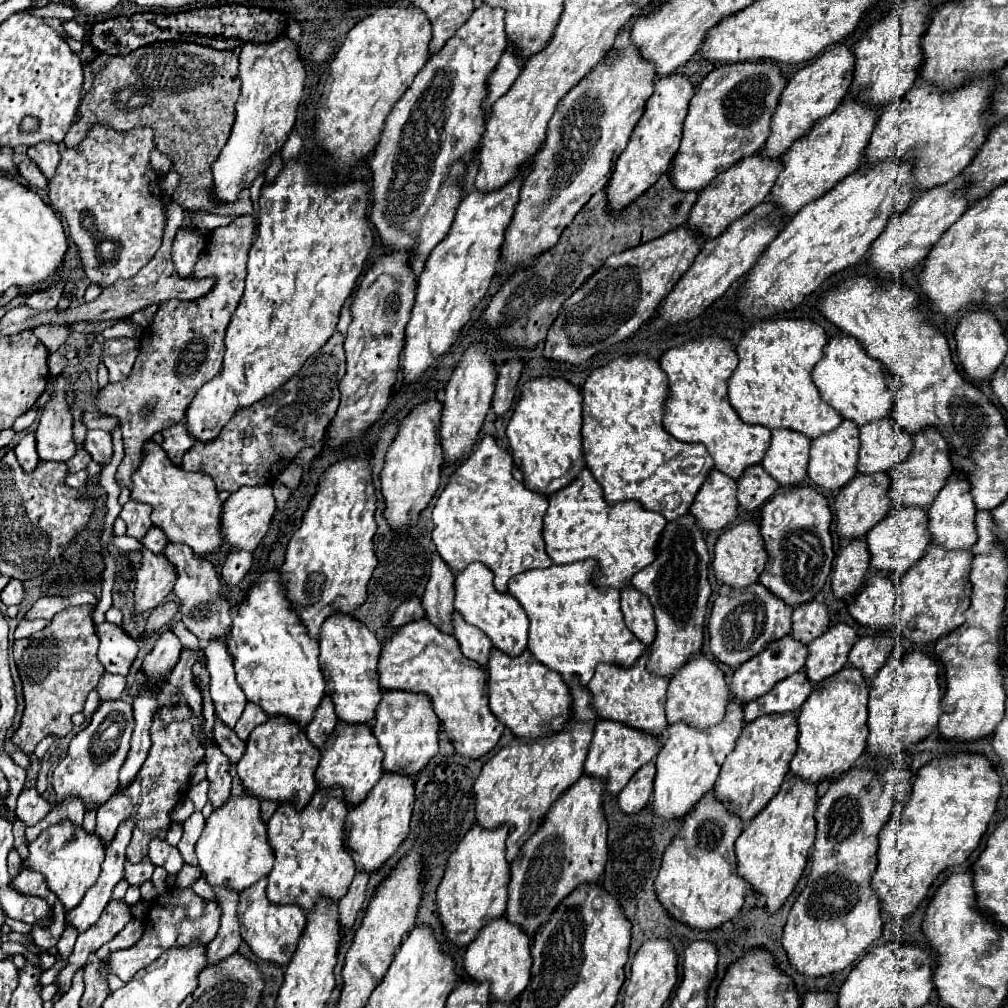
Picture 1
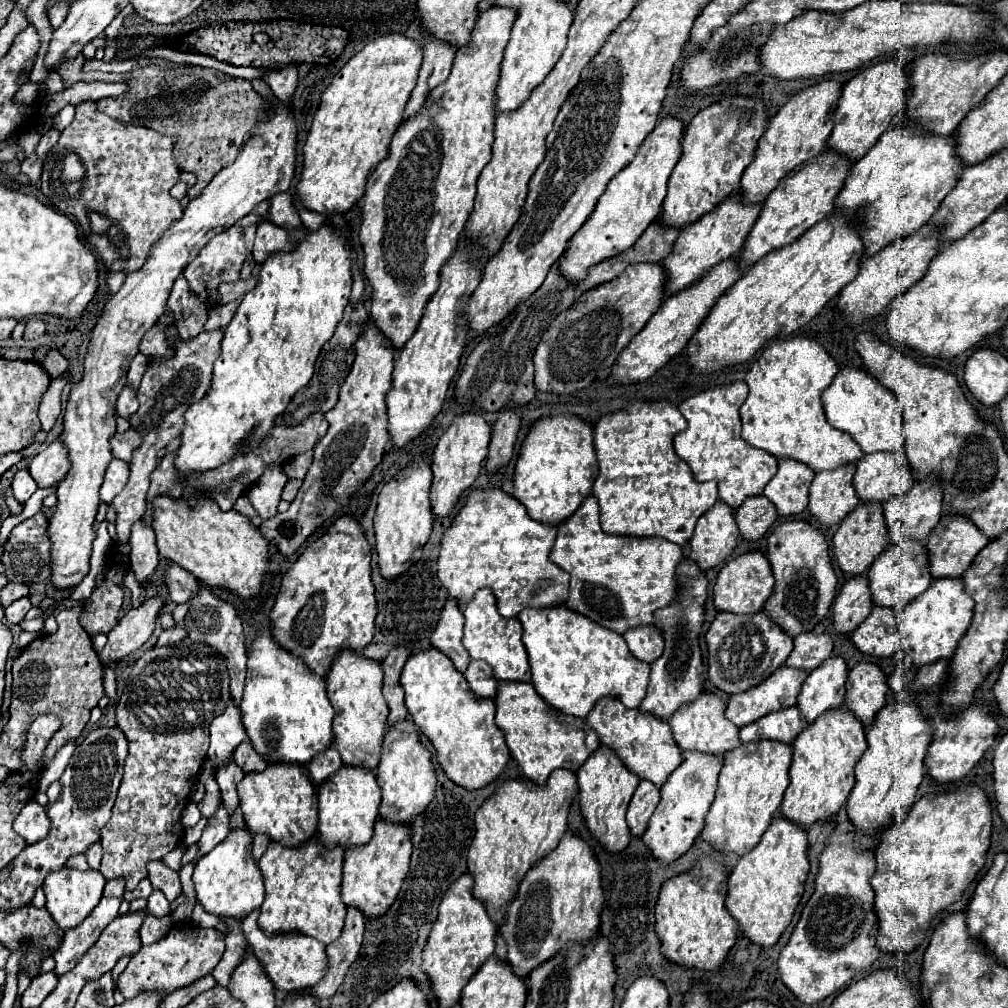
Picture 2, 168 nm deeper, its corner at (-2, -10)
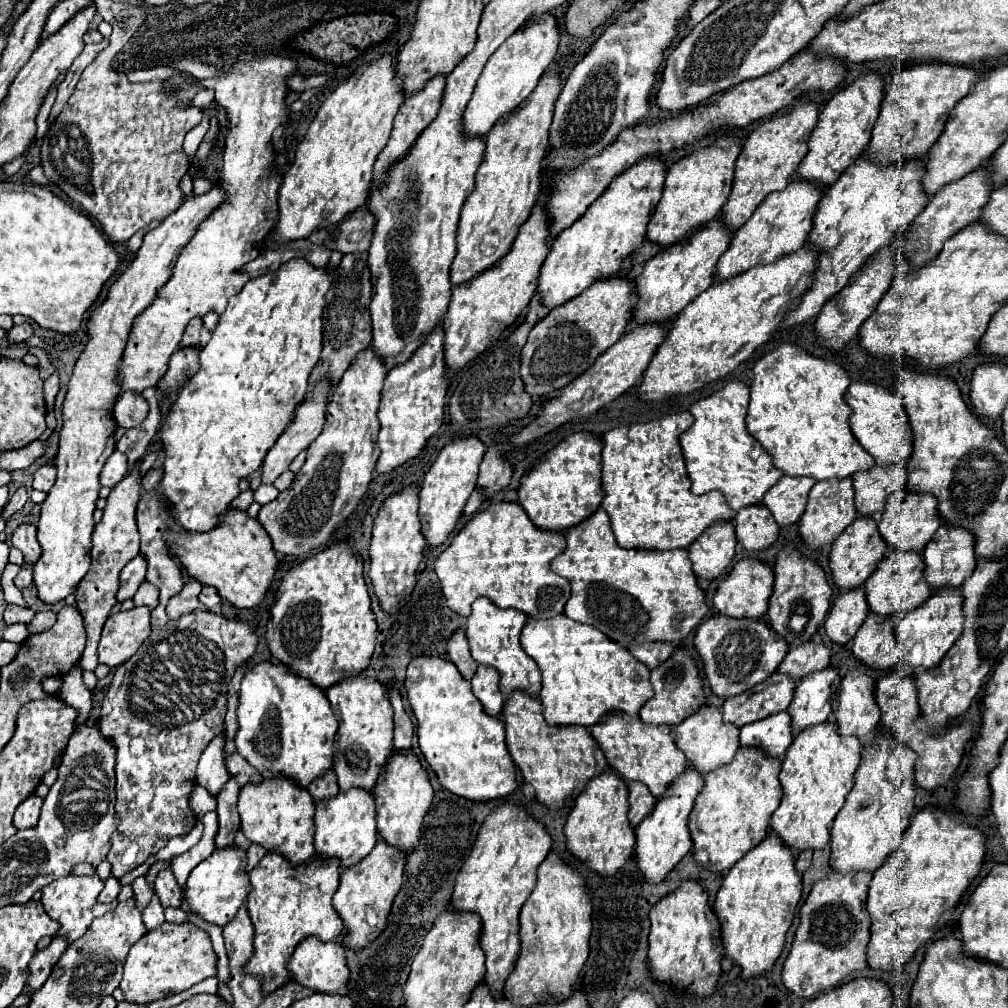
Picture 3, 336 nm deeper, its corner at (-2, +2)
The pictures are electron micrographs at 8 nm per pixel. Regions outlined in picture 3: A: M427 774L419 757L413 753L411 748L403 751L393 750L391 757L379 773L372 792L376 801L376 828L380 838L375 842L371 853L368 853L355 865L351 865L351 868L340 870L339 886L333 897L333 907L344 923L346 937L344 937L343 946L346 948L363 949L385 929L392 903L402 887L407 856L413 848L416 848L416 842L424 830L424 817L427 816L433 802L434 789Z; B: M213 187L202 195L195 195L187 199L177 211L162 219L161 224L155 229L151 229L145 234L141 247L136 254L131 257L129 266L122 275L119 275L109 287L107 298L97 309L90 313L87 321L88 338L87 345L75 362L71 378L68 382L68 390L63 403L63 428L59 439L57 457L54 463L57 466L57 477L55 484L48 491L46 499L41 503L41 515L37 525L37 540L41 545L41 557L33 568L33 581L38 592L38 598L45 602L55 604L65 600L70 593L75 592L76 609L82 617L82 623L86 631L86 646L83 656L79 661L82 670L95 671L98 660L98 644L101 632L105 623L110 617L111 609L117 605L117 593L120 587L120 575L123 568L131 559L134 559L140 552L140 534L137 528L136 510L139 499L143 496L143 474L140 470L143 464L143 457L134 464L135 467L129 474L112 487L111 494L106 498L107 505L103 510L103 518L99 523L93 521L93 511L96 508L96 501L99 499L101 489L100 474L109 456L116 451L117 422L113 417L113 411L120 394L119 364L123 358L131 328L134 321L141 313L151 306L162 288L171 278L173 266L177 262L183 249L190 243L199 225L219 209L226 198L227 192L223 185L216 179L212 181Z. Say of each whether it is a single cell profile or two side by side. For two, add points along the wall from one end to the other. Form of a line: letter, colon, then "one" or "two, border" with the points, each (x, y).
A: two, border (379, 838), (394, 846), (408, 853)
B: two, border (96, 524), (91, 534), (89, 568), (78, 582), (74, 591)

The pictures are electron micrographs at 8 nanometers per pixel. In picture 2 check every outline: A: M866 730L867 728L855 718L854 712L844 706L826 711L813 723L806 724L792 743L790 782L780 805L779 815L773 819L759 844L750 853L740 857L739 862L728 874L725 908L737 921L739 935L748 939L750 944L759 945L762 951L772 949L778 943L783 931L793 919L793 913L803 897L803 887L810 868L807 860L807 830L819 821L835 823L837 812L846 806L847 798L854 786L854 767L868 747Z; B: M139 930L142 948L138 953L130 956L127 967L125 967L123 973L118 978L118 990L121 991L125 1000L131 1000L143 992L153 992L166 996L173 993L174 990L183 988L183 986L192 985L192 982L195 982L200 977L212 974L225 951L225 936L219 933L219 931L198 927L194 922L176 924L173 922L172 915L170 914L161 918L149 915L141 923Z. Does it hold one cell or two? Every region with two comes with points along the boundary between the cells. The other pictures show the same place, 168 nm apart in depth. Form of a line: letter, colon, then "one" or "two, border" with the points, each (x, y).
A: two, border (779, 815), (792, 822), (796, 822), (806, 830)
B: two, border (175, 923), (161, 938), (151, 944), (142, 946)

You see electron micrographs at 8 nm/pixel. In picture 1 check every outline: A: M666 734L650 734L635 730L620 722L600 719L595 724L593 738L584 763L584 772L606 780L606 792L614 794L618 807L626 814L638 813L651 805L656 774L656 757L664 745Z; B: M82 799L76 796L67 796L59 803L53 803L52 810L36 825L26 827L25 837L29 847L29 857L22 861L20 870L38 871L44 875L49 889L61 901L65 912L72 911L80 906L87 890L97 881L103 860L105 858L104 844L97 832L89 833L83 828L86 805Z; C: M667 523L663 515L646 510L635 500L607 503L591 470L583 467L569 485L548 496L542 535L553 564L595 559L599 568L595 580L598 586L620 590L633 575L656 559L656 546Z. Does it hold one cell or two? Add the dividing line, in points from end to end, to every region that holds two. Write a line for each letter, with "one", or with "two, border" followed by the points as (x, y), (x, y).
A: two, border (655, 760), (649, 760), (643, 764), (616, 795)
B: two, border (82, 826), (78, 826), (68, 818), (61, 818), (56, 823), (47, 826), (28, 845)
C: one

